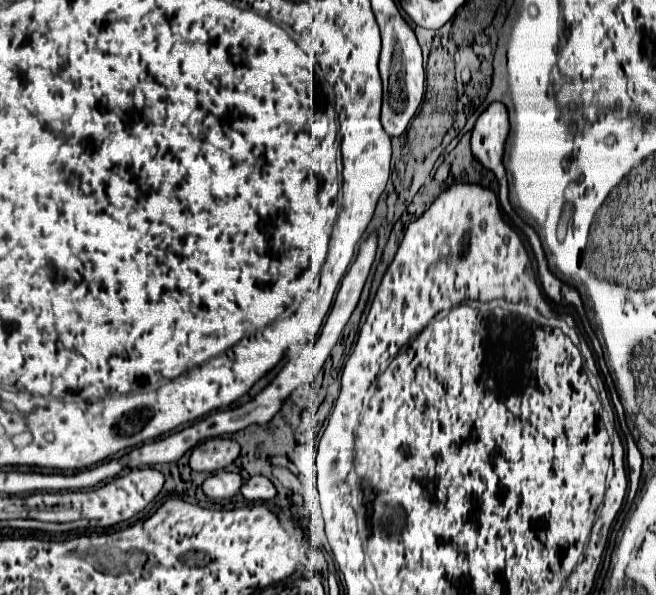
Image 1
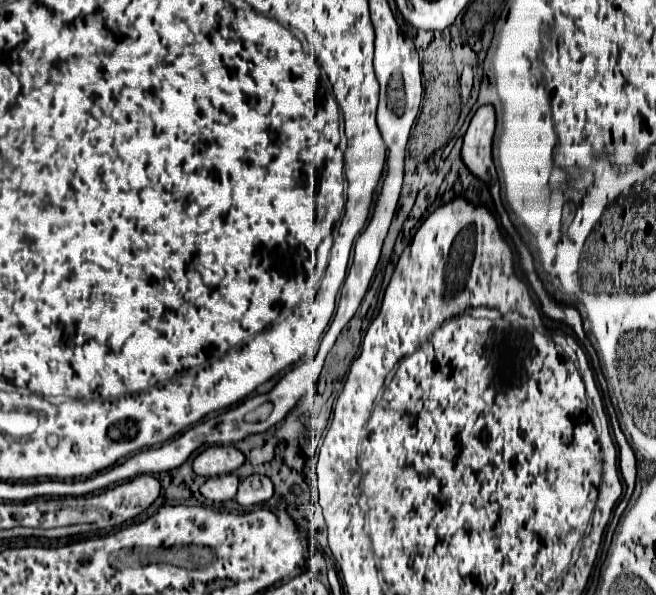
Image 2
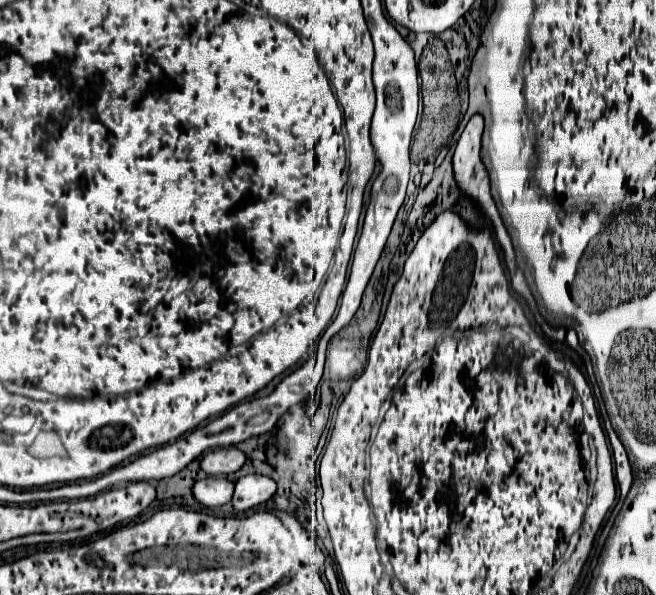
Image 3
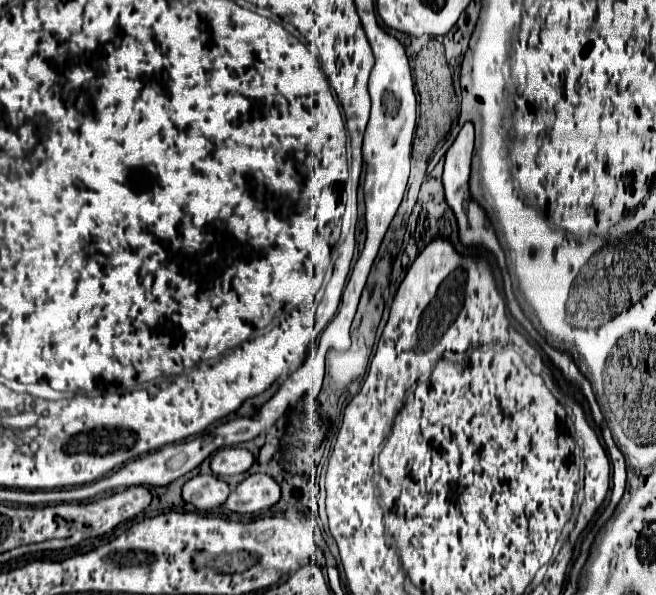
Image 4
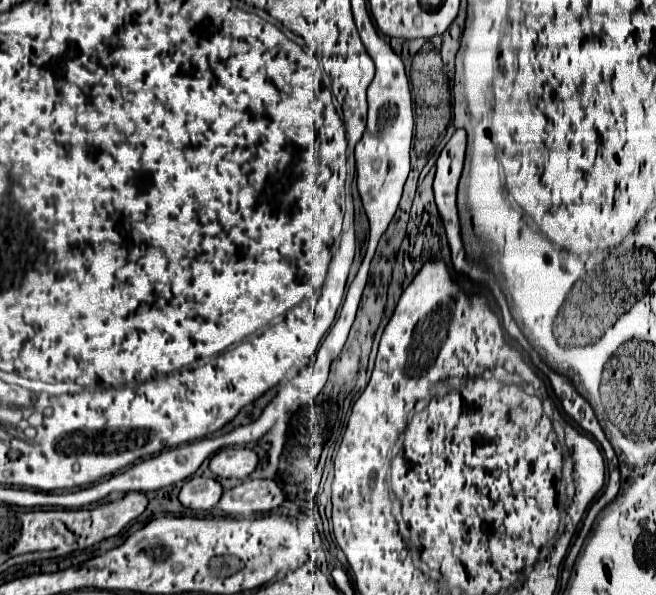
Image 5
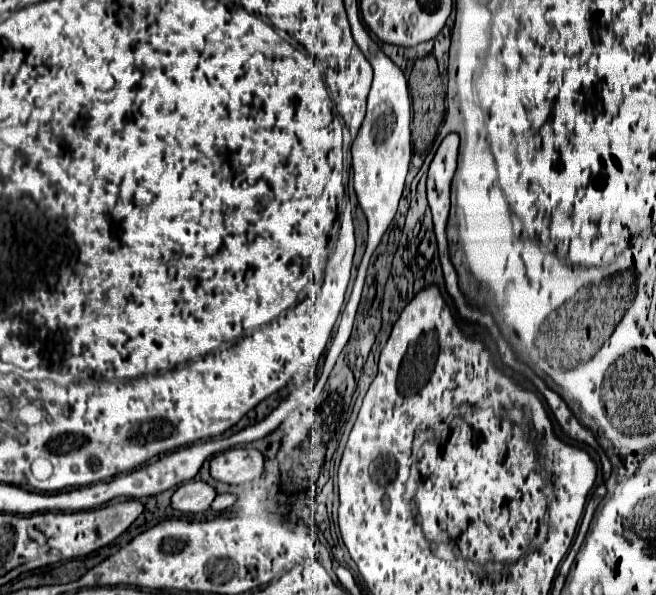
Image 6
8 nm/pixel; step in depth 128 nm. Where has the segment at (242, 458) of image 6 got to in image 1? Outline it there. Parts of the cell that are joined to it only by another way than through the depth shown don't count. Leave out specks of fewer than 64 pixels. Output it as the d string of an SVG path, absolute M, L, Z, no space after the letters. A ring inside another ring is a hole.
M212 438L198 444L190 454L194 472L214 472L230 466L240 456L240 444L232 438Z

